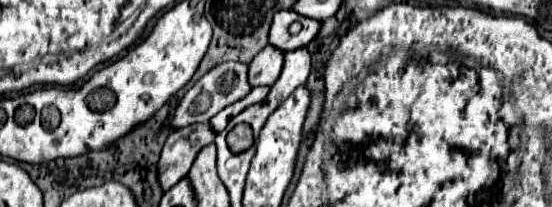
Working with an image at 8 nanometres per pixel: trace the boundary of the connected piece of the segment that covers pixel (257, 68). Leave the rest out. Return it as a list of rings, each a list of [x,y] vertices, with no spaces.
[[[265,46],[265,50],[261,50],[257,58],[253,58],[253,62],[249,64],[249,84],[273,86],[273,82],[277,82],[281,74],[283,62],[285,54],[281,50],[277,50],[275,46]]]

